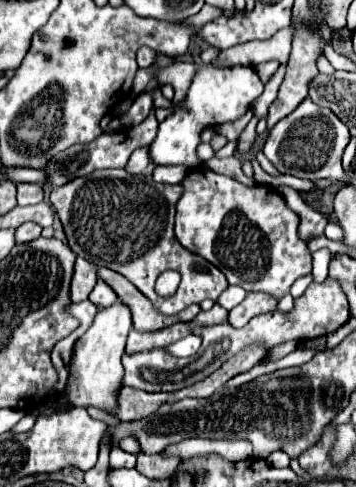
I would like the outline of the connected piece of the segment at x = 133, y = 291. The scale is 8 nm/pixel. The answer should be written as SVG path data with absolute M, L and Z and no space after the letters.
M99 268L99 278L105 280L117 292L121 302L125 302L131 308L133 326L137 330L161 330L175 322L189 322L201 312L199 304L193 304L193 306L181 310L181 314L165 316L165 314L153 310L153 304L125 276L121 276L109 268Z

